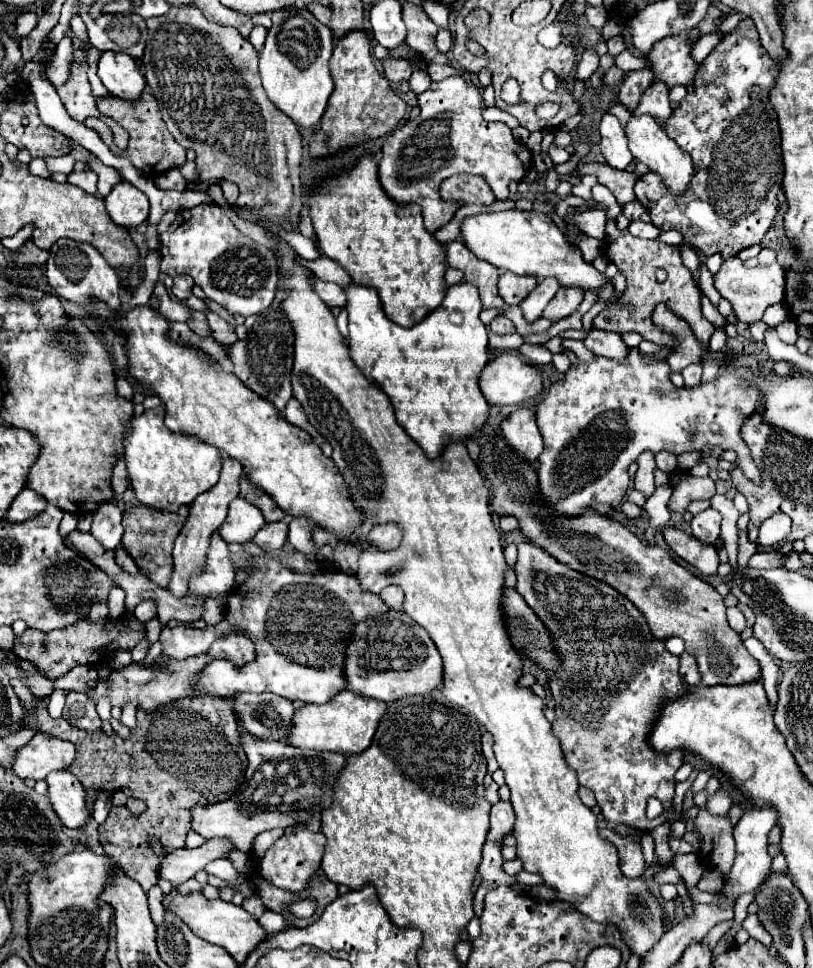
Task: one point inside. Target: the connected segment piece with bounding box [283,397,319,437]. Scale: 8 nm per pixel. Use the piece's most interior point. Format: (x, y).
(293, 413)

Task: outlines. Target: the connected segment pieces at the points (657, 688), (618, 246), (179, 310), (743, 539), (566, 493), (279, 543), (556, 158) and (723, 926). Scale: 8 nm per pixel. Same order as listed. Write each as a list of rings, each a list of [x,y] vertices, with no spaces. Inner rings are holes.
[[[523,541],[517,547],[519,559],[515,565],[515,589],[535,611],[535,615],[539,615],[551,633],[553,647],[559,655],[559,665],[555,667],[547,685],[555,701],[553,733],[561,739],[565,761],[577,771],[579,783],[595,791],[597,805],[601,807],[609,829],[629,825],[639,831],[653,831],[657,825],[667,821],[665,813],[671,809],[675,797],[673,775],[683,765],[683,751],[661,755],[655,753],[647,743],[651,727],[665,703],[687,693],[689,685],[679,675],[679,657],[665,649],[665,641],[653,637],[643,613],[617,589],[559,563],[545,549],[529,541]],[[649,797],[657,797],[663,803],[665,813],[657,819],[647,819],[645,815]]]
[[[607,219],[605,233],[607,233],[607,237],[603,241],[603,257],[609,263],[617,265],[617,269],[625,275],[627,289],[623,291],[623,295],[621,295],[621,299],[619,299],[617,305],[603,309],[595,317],[595,329],[607,329],[607,331],[615,331],[615,333],[635,331],[645,341],[653,341],[659,347],[675,349],[677,347],[675,335],[663,331],[661,327],[657,327],[651,321],[655,305],[657,303],[665,303],[679,319],[683,319],[691,327],[693,335],[703,345],[709,345],[709,339],[711,339],[715,327],[701,313],[701,291],[695,285],[691,271],[683,265],[679,247],[667,245],[667,243],[661,243],[661,241],[647,241],[647,239],[633,237],[627,229],[623,229],[623,231],[617,229],[615,219]],[[657,267],[661,267],[661,269],[667,271],[667,279],[663,283],[659,283],[657,277],[655,277],[655,269]]]
[[[157,283],[157,287],[155,287],[155,291],[153,291],[153,293],[159,297],[159,301],[161,301],[159,311],[161,311],[161,315],[163,315],[167,321],[177,323],[177,321],[187,321],[187,319],[191,317],[191,313],[193,313],[193,311],[191,311],[187,305],[181,305],[179,301],[171,299],[171,297],[167,295],[167,291],[165,291],[163,283]]]
[[[739,533],[739,559],[737,559],[737,565],[747,567],[747,561],[755,553],[757,553],[757,547],[747,539],[747,533]]]
[[[631,349],[627,365],[597,357],[597,361],[593,361],[591,365],[581,363],[577,367],[571,367],[557,383],[551,385],[535,413],[545,443],[545,449],[539,455],[537,475],[541,499],[551,511],[555,511],[557,517],[579,517],[585,513],[585,509],[609,515],[611,509],[625,501],[629,487],[629,465],[637,461],[637,457],[647,449],[653,453],[673,451],[677,455],[685,451],[703,451],[705,445],[733,449],[737,453],[735,465],[743,467],[745,475],[759,483],[759,471],[755,471],[747,445],[739,435],[741,423],[757,409],[759,389],[753,383],[753,369],[739,367],[731,373],[721,373],[715,381],[693,387],[691,391],[687,391],[685,387],[677,389],[669,381],[669,375],[671,369],[667,367],[667,361],[645,363],[639,355],[639,349]]]
[[[285,521],[279,523],[265,523],[259,533],[255,535],[255,543],[263,549],[263,551],[277,551],[283,547],[283,543],[287,541],[287,533],[289,533],[289,525]]]
[[[554,142],[548,148],[548,155],[554,164],[562,164],[569,160],[569,153],[564,148],[556,146]]]
[[[733,920],[723,921],[723,923],[719,923],[719,925],[715,925],[709,933],[707,933],[707,937],[705,937],[705,941],[711,945],[711,947],[715,947],[717,945],[717,941],[729,931],[731,926],[733,925]]]

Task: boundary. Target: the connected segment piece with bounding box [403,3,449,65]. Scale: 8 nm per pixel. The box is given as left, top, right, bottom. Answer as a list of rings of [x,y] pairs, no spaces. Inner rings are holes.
[[[403,3],[403,21],[407,25],[407,39],[405,43],[423,55],[427,63],[441,63],[449,65],[449,59],[437,51],[435,47],[435,35],[437,35],[437,25],[427,17],[423,7],[413,5],[413,3]]]

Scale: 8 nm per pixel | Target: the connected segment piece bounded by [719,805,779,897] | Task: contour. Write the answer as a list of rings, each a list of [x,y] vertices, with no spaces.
[[[771,805],[763,807],[751,807],[743,813],[739,823],[735,825],[735,843],[737,843],[737,857],[735,865],[729,873],[729,879],[721,887],[721,895],[727,897],[739,897],[745,891],[757,891],[757,887],[769,877],[771,873],[771,857],[767,853],[767,835],[777,823],[777,811]]]

